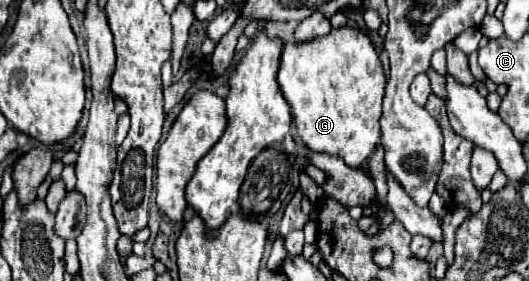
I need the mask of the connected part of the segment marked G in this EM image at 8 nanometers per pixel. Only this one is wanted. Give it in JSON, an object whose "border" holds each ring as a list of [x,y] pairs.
{"border":[[[345,25],[331,29],[331,33],[323,35],[323,39],[311,39],[311,43],[287,41],[283,43],[277,83],[291,107],[297,135],[305,141],[305,145],[311,151],[341,157],[349,167],[361,167],[379,143],[381,101],[385,91],[385,73],[371,39],[359,29]]]}

